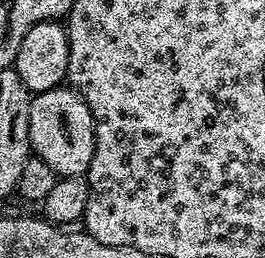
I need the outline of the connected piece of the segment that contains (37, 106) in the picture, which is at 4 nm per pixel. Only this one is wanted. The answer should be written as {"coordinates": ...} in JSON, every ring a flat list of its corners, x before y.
{"coordinates":[[61,86,33,95,30,106,30,142,32,143,32,156,46,162,46,166,50,166,50,170,54,170,57,177,84,176,87,173,96,149,96,123,90,114,90,106,86,106,86,102,75,88]]}

